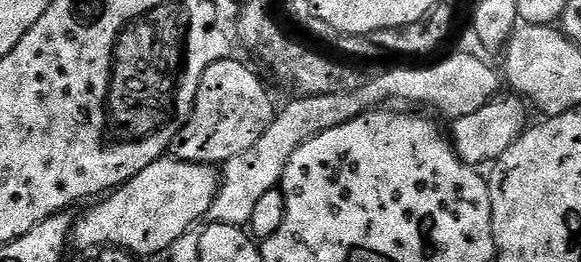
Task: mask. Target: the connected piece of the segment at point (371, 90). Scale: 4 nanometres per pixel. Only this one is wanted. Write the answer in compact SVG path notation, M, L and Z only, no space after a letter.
M460 52L457 56L448 56L441 64L432 64L429 68L396 68L393 72L384 72L381 76L369 79L362 87L353 92L338 92L334 94L322 94L321 96L300 96L292 98L285 108L281 107L275 118L266 126L266 134L250 146L250 150L242 150L234 158L230 158L222 165L220 172L220 189L218 190L214 202L210 206L207 219L212 222L246 222L250 214L254 214L254 206L262 199L262 194L266 190L277 187L286 170L286 162L290 162L290 157L298 146L302 146L310 138L314 138L319 132L330 130L334 126L342 126L354 118L358 118L362 113L369 111L381 102L396 102L392 100L409 100L409 105L420 106L416 104L425 104L428 108L437 108L442 115L447 118L465 116L474 114L474 110L482 110L482 106L495 100L502 88L502 76L499 71L496 72L484 60L479 60L476 56L471 56L468 52Z

